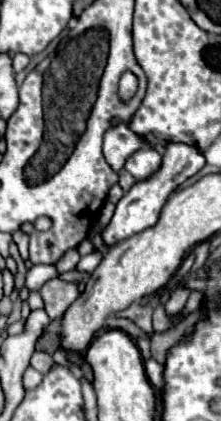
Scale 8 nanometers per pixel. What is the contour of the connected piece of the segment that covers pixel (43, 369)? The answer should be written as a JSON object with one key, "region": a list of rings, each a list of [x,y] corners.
{"region":[[[35,351],[33,357],[31,357],[31,367],[35,367],[39,373],[47,373],[51,367],[53,367],[53,359],[49,353],[45,351]]]}

